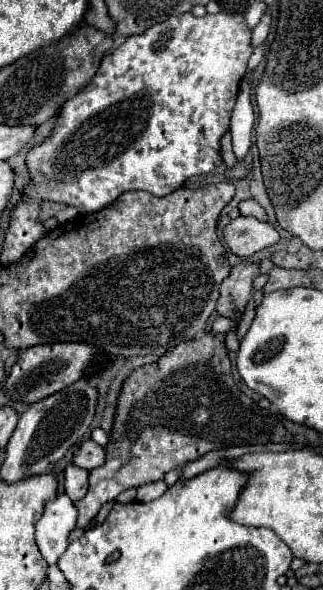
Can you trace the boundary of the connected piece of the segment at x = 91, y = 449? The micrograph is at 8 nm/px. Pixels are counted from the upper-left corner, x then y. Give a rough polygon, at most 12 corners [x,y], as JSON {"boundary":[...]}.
{"boundary":[[87,440],[75,452],[73,464],[91,472],[105,464],[105,450]]}

